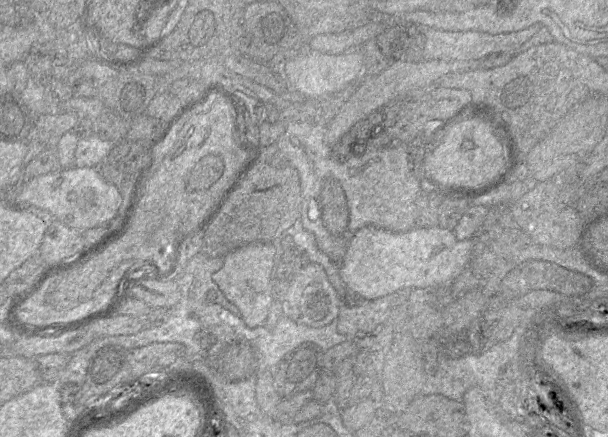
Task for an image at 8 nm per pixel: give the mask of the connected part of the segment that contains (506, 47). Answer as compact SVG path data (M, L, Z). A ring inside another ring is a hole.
M535 23L523 30L511 33L489 34L481 31L448 31L439 30L425 25L417 25L419 31L425 35L423 60L479 60L492 53L508 52L518 54L518 48L531 38L541 26Z

